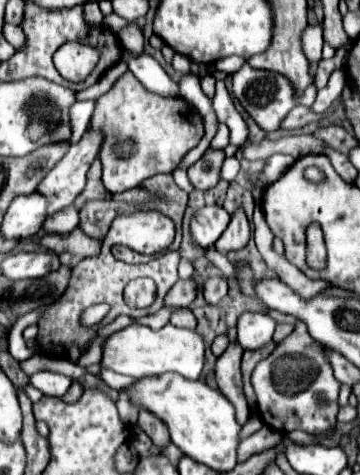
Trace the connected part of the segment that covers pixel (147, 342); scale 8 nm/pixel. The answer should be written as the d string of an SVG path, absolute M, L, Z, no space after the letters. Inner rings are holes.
M130 324L128 328L114 332L106 340L102 366L134 378L148 378L166 372L176 372L188 380L198 380L204 368L204 338L196 330L176 328L172 324L166 324L162 330Z

